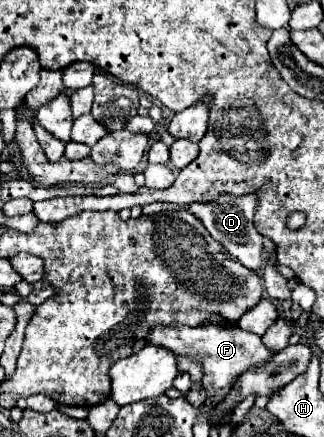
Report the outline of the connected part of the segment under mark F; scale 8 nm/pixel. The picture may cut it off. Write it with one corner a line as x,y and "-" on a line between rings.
209,324
209,326
199,326
199,328
189,328
189,326
159,326
149,332
147,340
155,346
169,348
177,358
189,358
195,360
201,366
203,378
201,386
207,392
207,404
219,404
225,398
225,392
229,392
229,384
237,380
239,372
245,368
251,368
253,364
261,364
261,360
267,360
273,356
269,352
261,338
253,332
245,332
239,326
225,328
219,324

